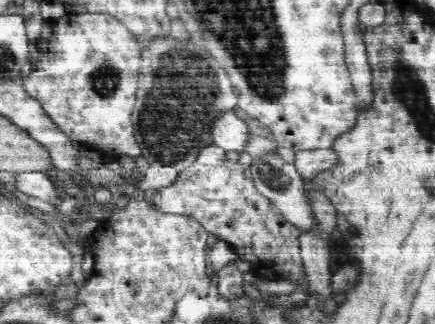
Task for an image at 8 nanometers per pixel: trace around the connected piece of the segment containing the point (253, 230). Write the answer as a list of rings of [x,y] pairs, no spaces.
[[[214,144],[206,145],[198,153],[194,164],[180,172],[178,178],[170,186],[155,189],[148,193],[147,197],[150,204],[161,212],[192,217],[210,234],[214,234],[218,240],[227,242],[240,259],[250,262],[250,271],[256,277],[266,280],[299,280],[305,283],[306,271],[302,265],[300,241],[298,241],[304,232],[294,226],[294,223],[287,221],[273,202],[256,190],[247,167],[238,161],[228,159],[223,148]]]

